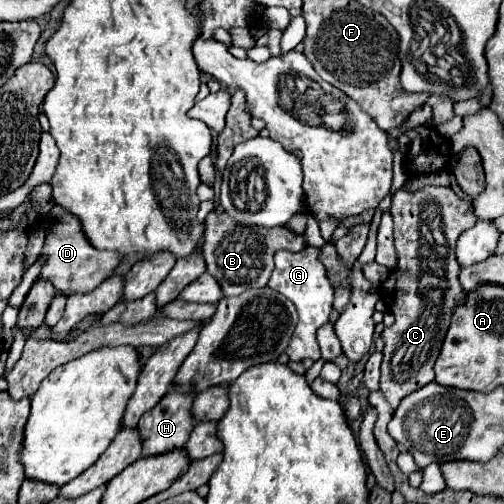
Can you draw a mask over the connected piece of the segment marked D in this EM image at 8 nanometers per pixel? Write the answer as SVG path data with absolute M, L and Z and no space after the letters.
M64 213L46 231L46 241L44 241L40 255L44 257L44 265L40 269L38 279L50 281L54 285L54 289L66 297L70 297L74 293L90 293L118 265L118 255L114 251L100 251L88 243L88 239L82 235L82 225L80 225L78 217L72 217L70 213Z

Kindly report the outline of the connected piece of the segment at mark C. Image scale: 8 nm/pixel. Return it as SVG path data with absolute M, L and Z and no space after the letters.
M426 185L420 191L398 189L390 207L394 219L396 269L382 281L384 303L394 315L394 325L384 329L384 361L380 391L396 409L402 397L434 381L434 363L444 343L456 305L464 305L464 291L458 283L460 265L456 261L456 241L460 233L476 223L472 205L458 199L450 187Z

